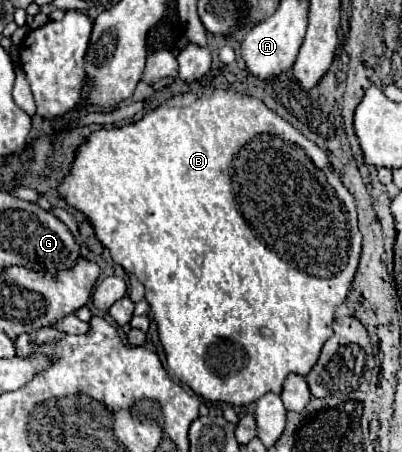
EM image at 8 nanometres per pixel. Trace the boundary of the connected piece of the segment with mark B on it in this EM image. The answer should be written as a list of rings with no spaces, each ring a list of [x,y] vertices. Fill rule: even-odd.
[[[202,87],[198,93],[172,97],[158,109],[146,113],[144,119],[136,121],[134,125],[92,133],[88,141],[78,149],[72,169],[64,177],[58,191],[68,205],[76,207],[90,219],[98,241],[108,247],[114,263],[124,267],[126,273],[132,273],[140,279],[146,289],[144,299],[150,303],[152,317],[158,325],[158,337],[166,351],[166,369],[170,375],[174,373],[174,377],[180,383],[188,385],[194,393],[202,395],[208,401],[248,405],[258,401],[264,393],[280,393],[282,383],[290,373],[306,377],[316,365],[322,345],[332,335],[334,311],[340,303],[346,301],[350,281],[354,279],[360,259],[362,235],[358,231],[354,197],[342,185],[340,175],[330,167],[326,153],[312,141],[308,141],[288,121],[266,109],[262,101],[240,95],[236,91],[212,87]]]

